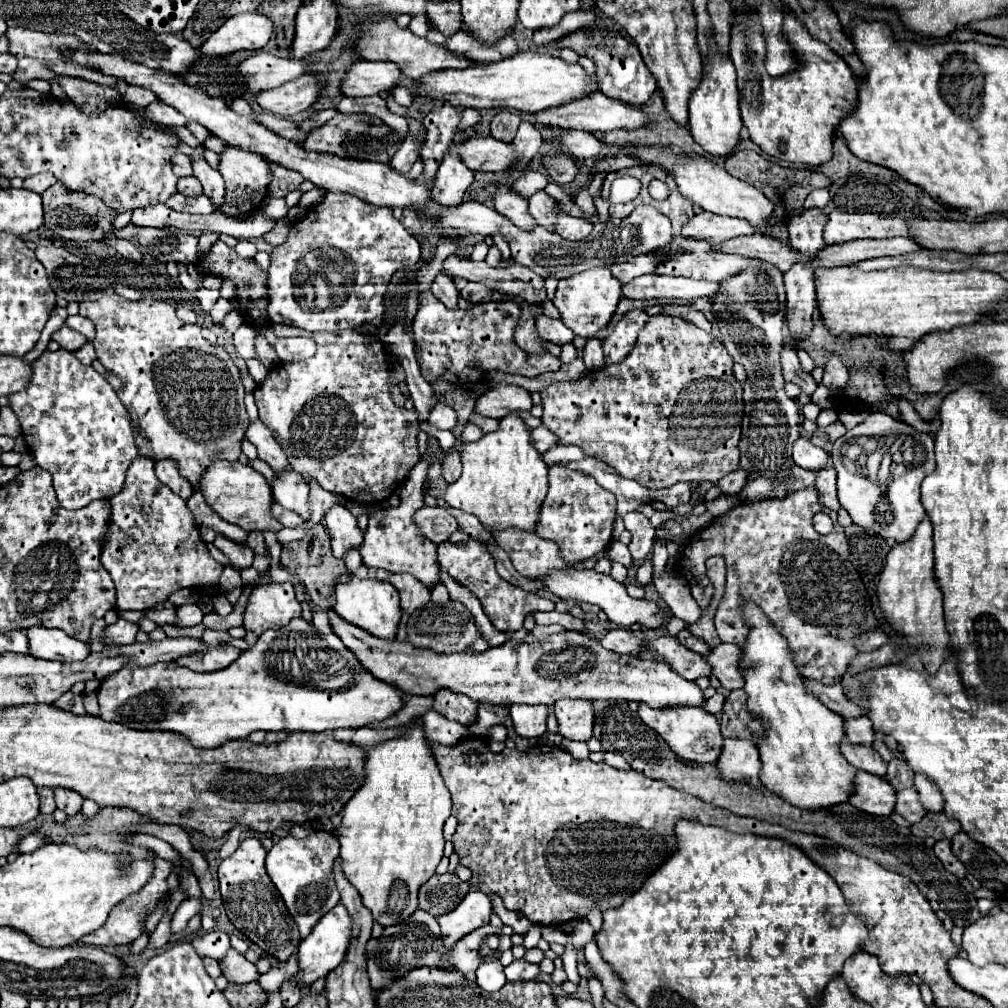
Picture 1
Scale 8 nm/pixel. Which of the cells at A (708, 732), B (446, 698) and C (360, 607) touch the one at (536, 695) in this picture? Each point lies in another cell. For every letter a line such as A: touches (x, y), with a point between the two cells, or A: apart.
A: touches (670, 707)
B: touches (457, 692)
C: touches (360, 627)

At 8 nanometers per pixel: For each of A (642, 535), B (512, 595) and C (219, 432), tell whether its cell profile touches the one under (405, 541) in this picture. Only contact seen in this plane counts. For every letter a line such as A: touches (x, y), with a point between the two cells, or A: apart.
A: apart
B: touches (437, 556)
C: apart

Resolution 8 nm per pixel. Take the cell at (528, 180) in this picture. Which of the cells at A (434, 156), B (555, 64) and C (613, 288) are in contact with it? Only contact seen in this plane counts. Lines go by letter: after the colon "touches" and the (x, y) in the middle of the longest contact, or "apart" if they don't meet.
A: apart
B: apart
C: apart

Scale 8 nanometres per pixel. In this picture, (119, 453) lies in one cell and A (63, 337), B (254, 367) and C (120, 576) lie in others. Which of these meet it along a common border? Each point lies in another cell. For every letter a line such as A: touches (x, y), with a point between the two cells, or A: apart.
A: touches (67, 350)
B: apart
C: touches (125, 477)

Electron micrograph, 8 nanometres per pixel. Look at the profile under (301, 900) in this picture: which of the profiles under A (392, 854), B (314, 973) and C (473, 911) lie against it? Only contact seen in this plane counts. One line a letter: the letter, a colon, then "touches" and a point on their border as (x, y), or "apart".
A: touches (338, 842)
B: touches (319, 920)
C: apart

